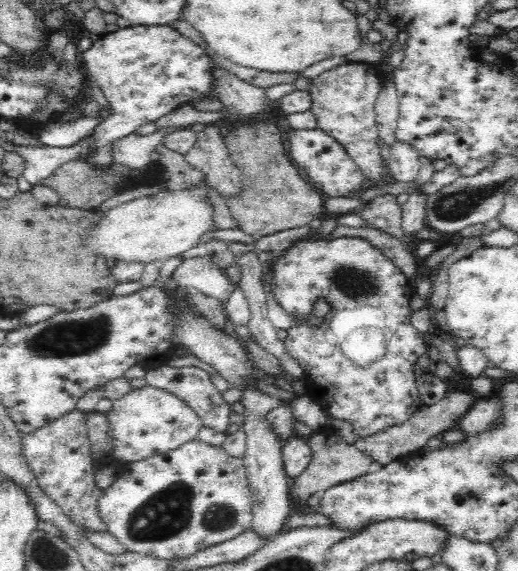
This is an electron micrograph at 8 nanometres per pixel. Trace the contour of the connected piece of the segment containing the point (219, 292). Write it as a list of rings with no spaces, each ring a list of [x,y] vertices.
[[[208,256],[184,259],[173,273],[173,280],[178,287],[187,291],[201,292],[222,301],[225,301],[235,285]]]

